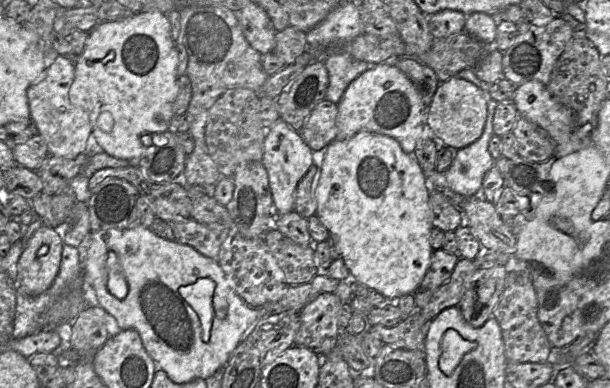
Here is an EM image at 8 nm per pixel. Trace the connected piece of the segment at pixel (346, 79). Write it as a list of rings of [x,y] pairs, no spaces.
[[[340,51],[327,56],[324,65],[329,77],[325,99],[337,104],[349,84],[376,64],[356,60],[348,52]]]

